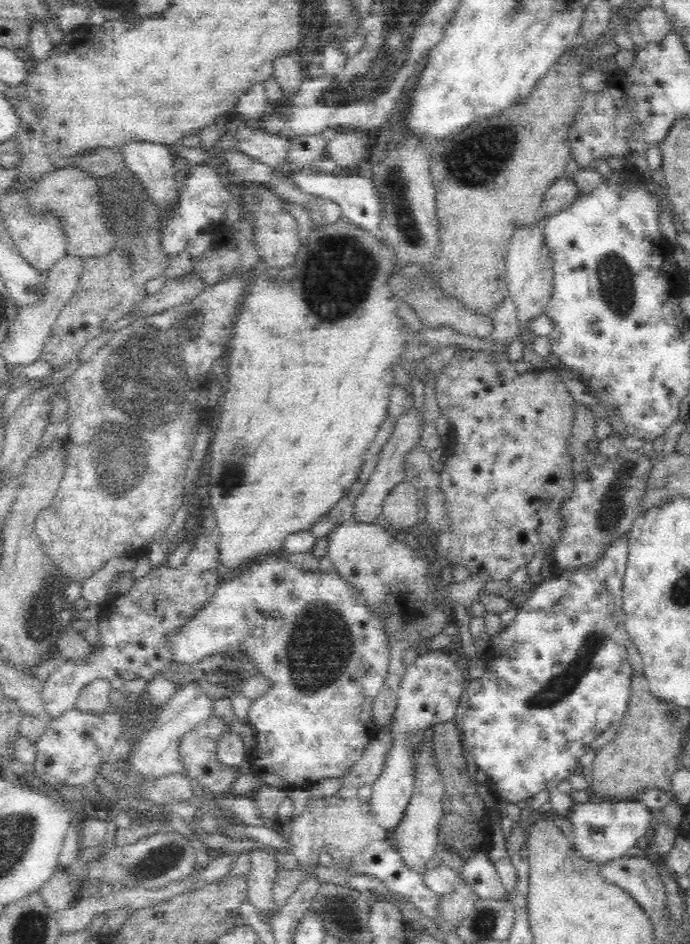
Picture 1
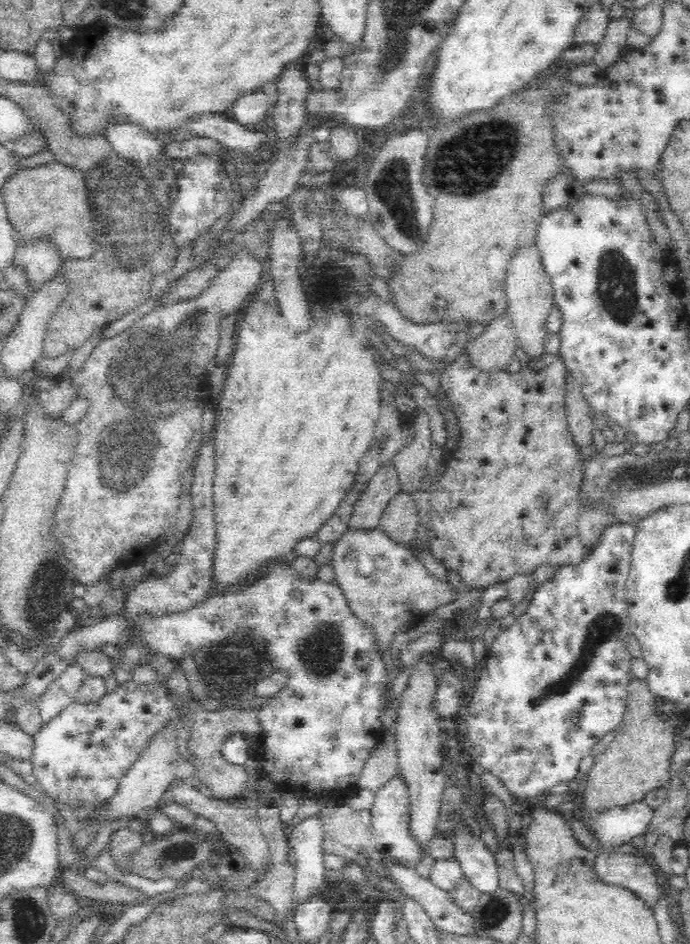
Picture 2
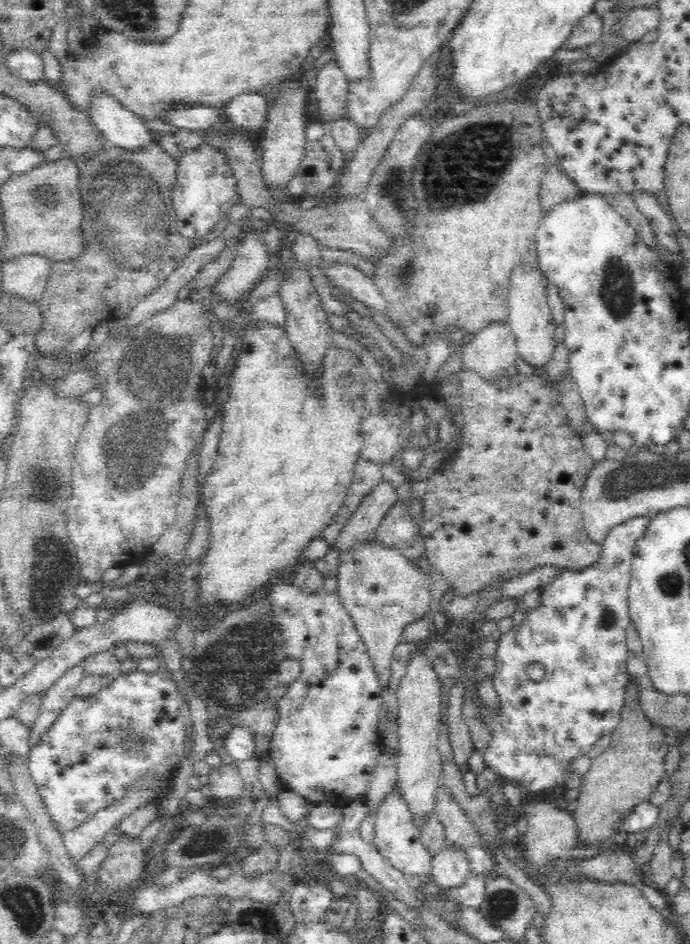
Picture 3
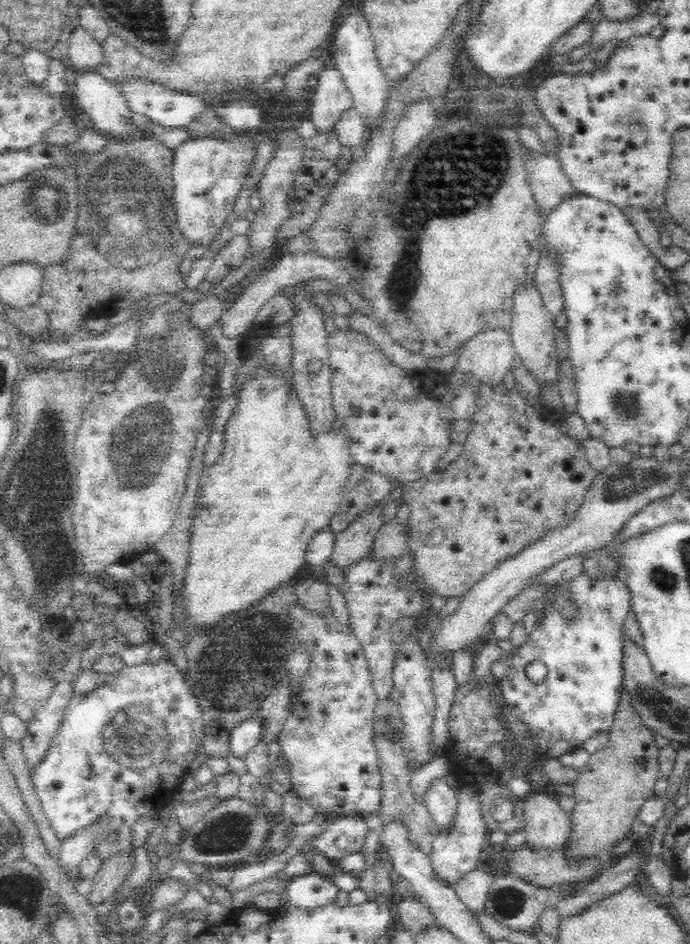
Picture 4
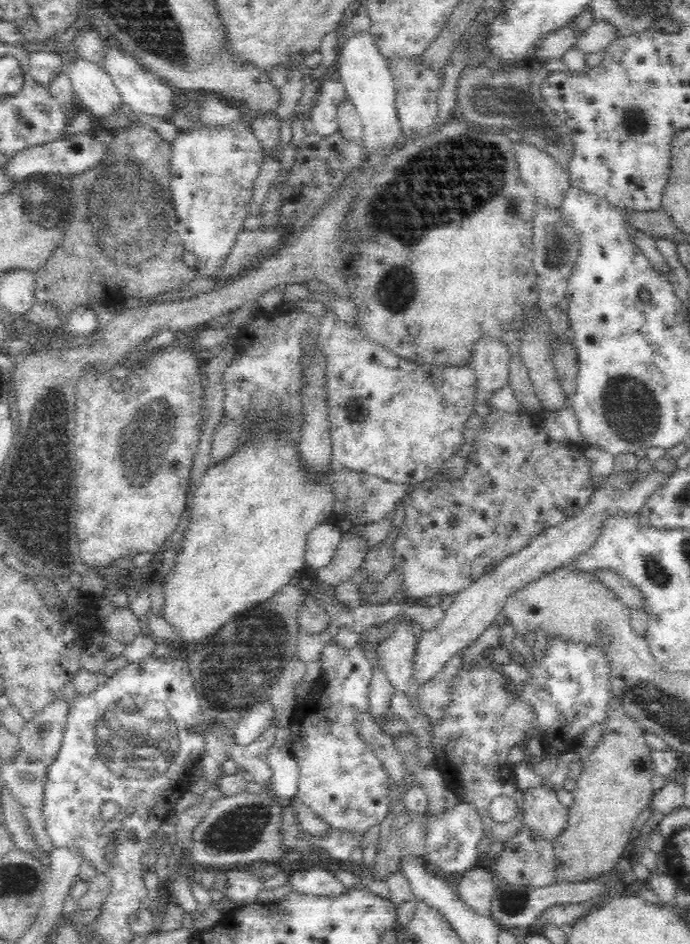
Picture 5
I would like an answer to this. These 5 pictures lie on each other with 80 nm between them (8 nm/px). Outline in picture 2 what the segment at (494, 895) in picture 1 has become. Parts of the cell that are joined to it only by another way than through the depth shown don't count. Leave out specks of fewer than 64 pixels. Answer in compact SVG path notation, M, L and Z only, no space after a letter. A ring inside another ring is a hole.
M457 838L455 855L461 868L462 876L472 883L472 886L483 894L490 894L500 889L498 873L493 854L484 841L478 839Z

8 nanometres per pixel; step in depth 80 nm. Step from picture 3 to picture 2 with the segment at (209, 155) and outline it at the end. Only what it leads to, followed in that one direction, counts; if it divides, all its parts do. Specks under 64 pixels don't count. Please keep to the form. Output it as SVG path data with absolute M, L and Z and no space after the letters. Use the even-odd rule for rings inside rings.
M208 155L193 158L184 162L183 168L174 180L168 233L171 235L170 245L177 251L188 246L199 235L208 232L222 214L230 212L232 183L222 168L223 162L220 158Z

